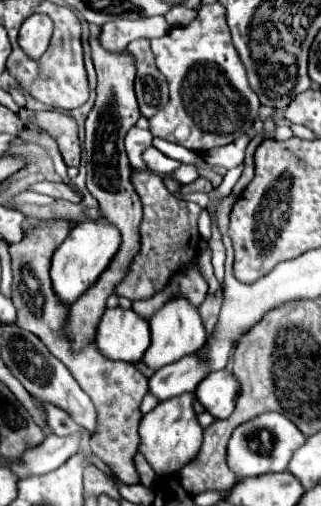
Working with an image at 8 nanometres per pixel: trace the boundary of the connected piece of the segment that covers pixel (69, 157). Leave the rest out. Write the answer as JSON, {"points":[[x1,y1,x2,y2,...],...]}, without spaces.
{"points":[[23,107,19,111,19,119,29,125,35,123,43,127,51,137,57,139,59,151,63,155,65,165,79,165,79,137,77,137,77,123,71,115,59,113,59,111,31,111]]}

